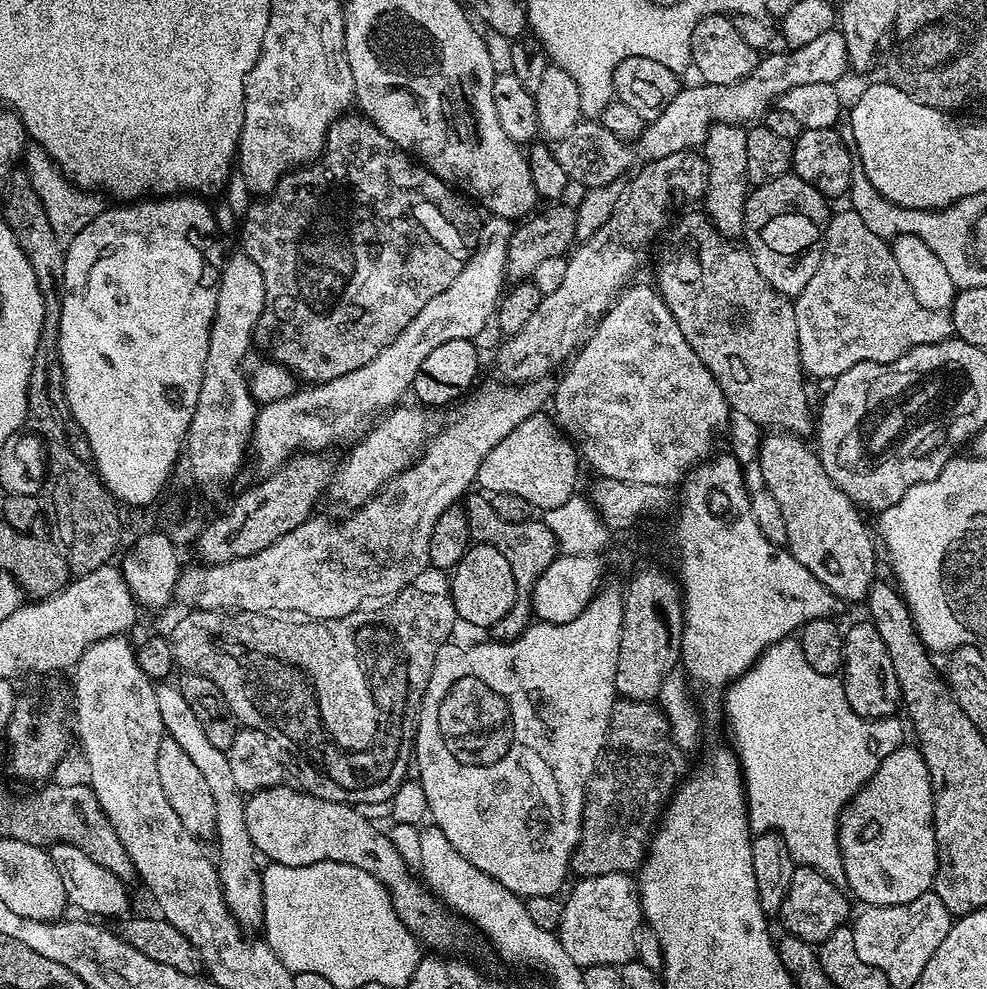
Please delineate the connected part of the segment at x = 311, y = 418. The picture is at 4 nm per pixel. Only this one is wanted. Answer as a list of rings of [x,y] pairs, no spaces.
[[[489,215],[487,219],[485,224],[483,221],[479,225],[478,239],[475,241],[477,244],[474,244],[471,249],[466,266],[458,274],[458,278],[454,278],[454,282],[450,282],[450,286],[446,286],[442,294],[434,294],[434,298],[430,298],[430,302],[426,302],[426,306],[418,310],[410,326],[406,326],[406,330],[402,330],[402,334],[398,334],[398,338],[394,338],[394,342],[390,342],[390,346],[386,346],[382,354],[374,354],[374,358],[370,358],[366,366],[358,366],[358,370],[350,370],[350,374],[342,374],[342,378],[334,378],[325,384],[301,387],[289,397],[265,404],[257,411],[256,425],[252,428],[250,437],[250,452],[251,455],[256,455],[257,462],[264,467],[264,470],[275,470],[282,467],[291,456],[320,454],[328,450],[324,448],[332,448],[335,444],[342,443],[343,440],[351,441],[353,439],[351,436],[356,431],[359,433],[369,421],[397,407],[403,401],[400,399],[406,394],[409,395],[422,362],[426,362],[426,357],[436,347],[455,340],[475,341],[476,336],[495,317],[496,306],[505,291],[508,243],[512,241],[514,231],[514,224],[511,220],[503,220],[501,216],[494,215]]]

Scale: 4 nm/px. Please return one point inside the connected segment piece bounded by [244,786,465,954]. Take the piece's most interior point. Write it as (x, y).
(288, 827)

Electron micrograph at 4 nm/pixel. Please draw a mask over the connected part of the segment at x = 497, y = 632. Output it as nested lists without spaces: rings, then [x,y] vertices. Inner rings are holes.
[[[472,490],[463,497],[462,511],[466,518],[469,541],[478,544],[489,544],[498,550],[498,554],[506,557],[510,562],[510,571],[514,574],[516,583],[516,601],[514,606],[490,629],[491,639],[496,642],[507,642],[518,639],[524,633],[533,619],[532,611],[532,588],[542,578],[546,566],[554,562],[558,555],[558,547],[554,534],[550,527],[544,524],[543,519],[533,518],[526,522],[506,522],[494,514],[494,506],[490,506],[488,496],[483,491]]]

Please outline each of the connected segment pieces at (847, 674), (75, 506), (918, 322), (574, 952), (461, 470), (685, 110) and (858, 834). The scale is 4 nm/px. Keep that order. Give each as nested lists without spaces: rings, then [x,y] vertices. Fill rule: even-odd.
[[[870,622],[856,624],[844,632],[844,667],[842,683],[846,702],[850,702],[850,710],[867,720],[886,720],[897,715],[896,707],[901,707],[900,687],[894,674],[894,666],[890,663],[890,653],[886,650],[886,642],[882,642],[878,630]]]
[[[44,332],[44,338],[38,340],[28,383],[25,429],[38,434],[46,444],[46,470],[49,475],[40,484],[40,505],[47,519],[49,540],[62,555],[69,573],[77,577],[100,569],[113,559],[120,544],[119,507],[95,469],[75,457],[68,447],[63,423],[48,395],[48,368],[59,361],[59,348],[59,332]]]
[[[851,210],[831,213],[818,270],[794,303],[800,365],[809,377],[835,378],[858,362],[894,362],[914,346],[954,336],[951,315],[928,310],[914,298],[898,270],[889,241],[878,238]]]
[[[623,872],[602,874],[601,876],[585,876],[575,881],[572,893],[564,900],[564,913],[558,929],[558,935],[566,954],[581,970],[590,966],[610,964],[619,966],[633,959],[636,954],[636,935],[642,927],[640,911],[640,893],[638,884],[631,875]]]
[[[537,378],[517,384],[499,383],[488,384],[481,392],[473,391],[459,405],[461,408],[453,414],[452,421],[429,439],[416,461],[397,476],[393,476],[368,503],[349,511],[345,520],[340,520],[337,524],[332,520],[315,524],[309,519],[302,522],[302,526],[290,530],[290,534],[278,538],[278,542],[246,558],[221,564],[196,562],[193,568],[185,567],[176,583],[175,599],[181,600],[186,606],[185,609],[202,612],[235,610],[295,614],[309,620],[333,620],[357,611],[363,605],[360,604],[363,600],[384,602],[409,587],[423,574],[424,568],[429,567],[430,534],[434,534],[438,518],[442,518],[442,514],[455,505],[452,503],[456,499],[457,503],[476,484],[478,466],[482,466],[482,458],[486,458],[486,454],[490,454],[490,450],[494,450],[494,446],[498,446],[498,442],[502,442],[502,438],[506,438],[506,434],[510,434],[514,426],[537,415],[547,400],[549,403],[550,393],[554,388],[553,381],[548,378]]]
[[[839,30],[818,34],[818,38],[814,38],[814,42],[806,42],[806,46],[794,48],[785,51],[785,53],[785,56],[768,56],[765,60],[764,57],[757,59],[756,69],[750,74],[746,74],[746,78],[742,78],[733,84],[700,82],[697,83],[697,88],[681,87],[680,92],[674,98],[674,102],[670,102],[670,106],[666,106],[666,110],[662,110],[660,117],[651,121],[640,133],[638,145],[640,144],[640,152],[644,155],[643,159],[645,161],[657,160],[658,158],[666,158],[666,154],[678,154],[679,152],[699,149],[715,124],[743,125],[744,120],[752,120],[748,122],[759,121],[786,90],[792,90],[794,86],[806,86],[809,82],[836,84],[843,78],[844,71],[849,71],[850,68],[846,38]]]
[[[908,747],[894,750],[868,783],[856,791],[856,796],[845,806],[836,829],[844,884],[864,906],[892,907],[914,902],[933,887],[936,879],[932,783],[919,747]]]

